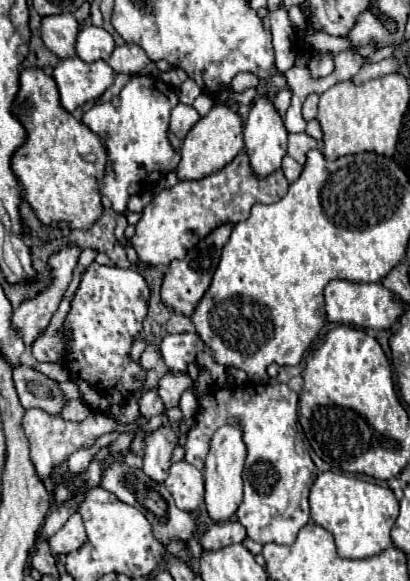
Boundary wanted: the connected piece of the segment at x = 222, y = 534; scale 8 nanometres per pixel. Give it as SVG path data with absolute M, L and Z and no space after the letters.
M221 522L221 524L211 526L203 534L199 538L199 544L201 548L205 548L205 540L207 540L207 546L211 548L205 548L205 550L217 550L217 548L223 548L235 542L243 542L245 538L247 538L247 530L245 526L241 526L241 522Z

